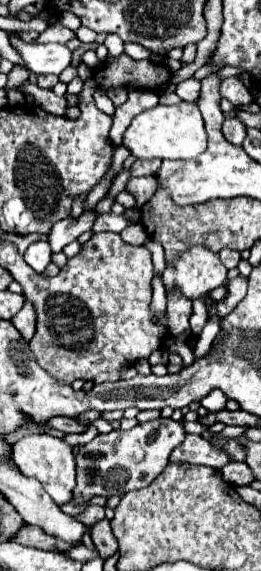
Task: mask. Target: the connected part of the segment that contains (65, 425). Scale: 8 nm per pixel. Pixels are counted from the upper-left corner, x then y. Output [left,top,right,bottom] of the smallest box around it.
[48,418,86,434]

